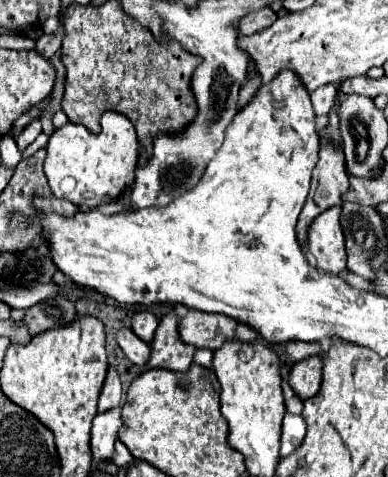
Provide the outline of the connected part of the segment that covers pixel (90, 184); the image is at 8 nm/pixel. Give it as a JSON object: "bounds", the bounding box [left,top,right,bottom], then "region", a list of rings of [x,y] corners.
{"bounds":[45,111,139,209],"region":[[[105,111],[101,117],[101,133],[91,133],[85,125],[67,123],[55,129],[47,143],[45,175],[55,197],[67,199],[77,207],[95,209],[121,195],[135,181],[139,159],[139,141],[133,123],[123,113]]]}

